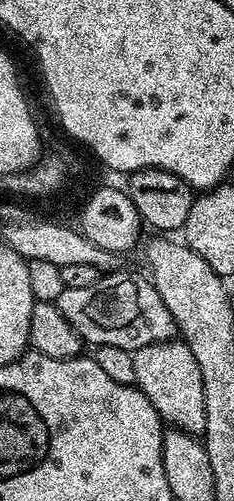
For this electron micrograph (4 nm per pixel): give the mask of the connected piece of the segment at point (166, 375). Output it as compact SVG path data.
M183 341L153 343L133 352L135 386L155 405L162 420L192 435L200 436L205 430L203 405L203 377L191 349Z

